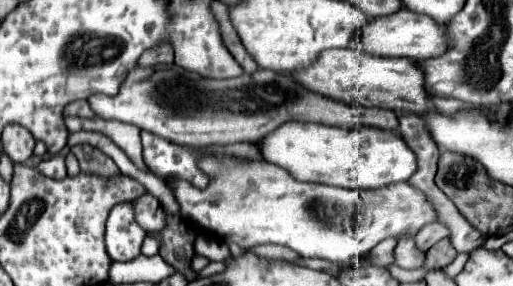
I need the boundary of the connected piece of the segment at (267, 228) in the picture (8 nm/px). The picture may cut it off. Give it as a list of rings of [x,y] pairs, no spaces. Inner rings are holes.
[[[202,161],[206,173],[218,173],[206,189],[194,189],[192,185],[180,185],[174,195],[182,207],[184,219],[192,219],[200,227],[216,233],[224,241],[238,243],[242,249],[254,245],[284,245],[302,257],[318,257],[326,261],[352,261],[356,255],[368,253],[380,241],[388,237],[414,237],[424,225],[438,221],[438,211],[426,199],[426,195],[410,183],[386,185],[382,189],[340,189],[320,183],[304,183],[294,179],[286,169],[260,161],[258,165],[214,165],[214,161]]]

